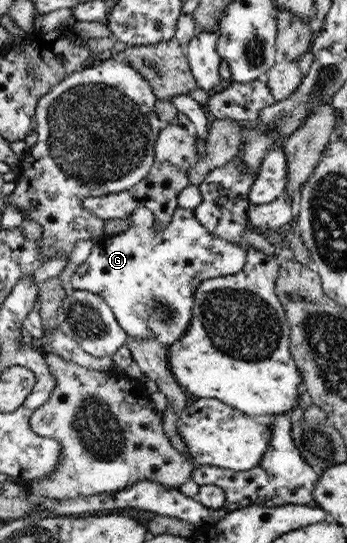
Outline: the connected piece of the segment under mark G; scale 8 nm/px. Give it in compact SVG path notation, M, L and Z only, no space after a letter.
M138 207L131 215L131 225L124 233L111 237L102 235L95 243L90 256L72 275L72 287L78 291L91 291L104 298L111 307L117 323L129 337L140 337L140 329L146 329L164 348L180 341L190 328L196 287L206 280L223 280L244 268L247 251L215 237L197 221L195 212L178 207L171 221L157 230L157 220L146 207Z

